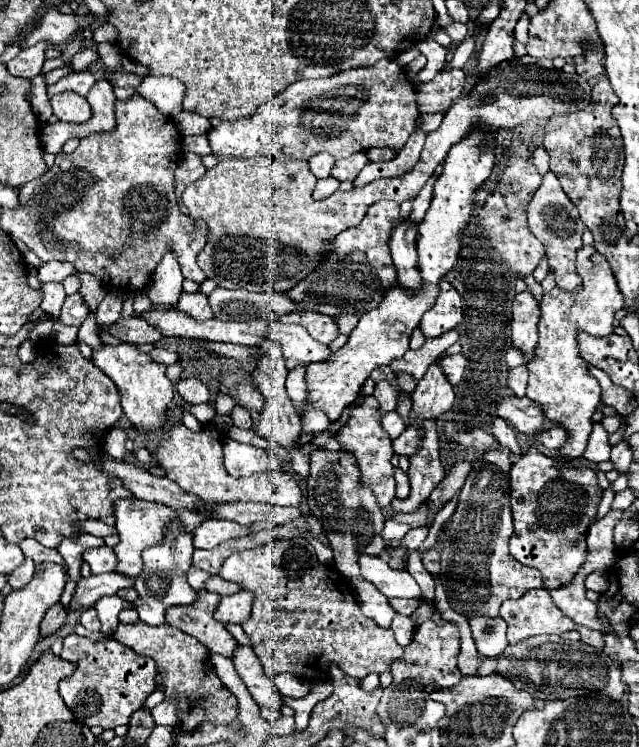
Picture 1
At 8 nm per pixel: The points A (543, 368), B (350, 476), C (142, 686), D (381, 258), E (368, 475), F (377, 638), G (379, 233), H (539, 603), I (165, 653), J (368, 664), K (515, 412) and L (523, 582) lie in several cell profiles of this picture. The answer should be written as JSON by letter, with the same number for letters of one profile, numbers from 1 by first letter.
{"A":1,"B":2,"C":3,"D":4,"E":5,"F":6,"G":4,"H":7,"I":8,"J":6,"K":9,"L":10}

